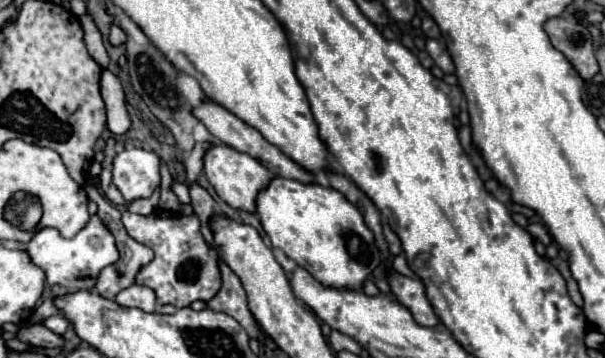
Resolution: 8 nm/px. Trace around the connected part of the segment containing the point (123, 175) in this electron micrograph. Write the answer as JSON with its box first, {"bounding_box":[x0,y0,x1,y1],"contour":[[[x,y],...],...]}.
{"bounding_box":[113,148,161,202],"contour":[[[125,148],[113,158],[113,182],[127,202],[149,198],[161,184],[161,158],[153,150]]]}

